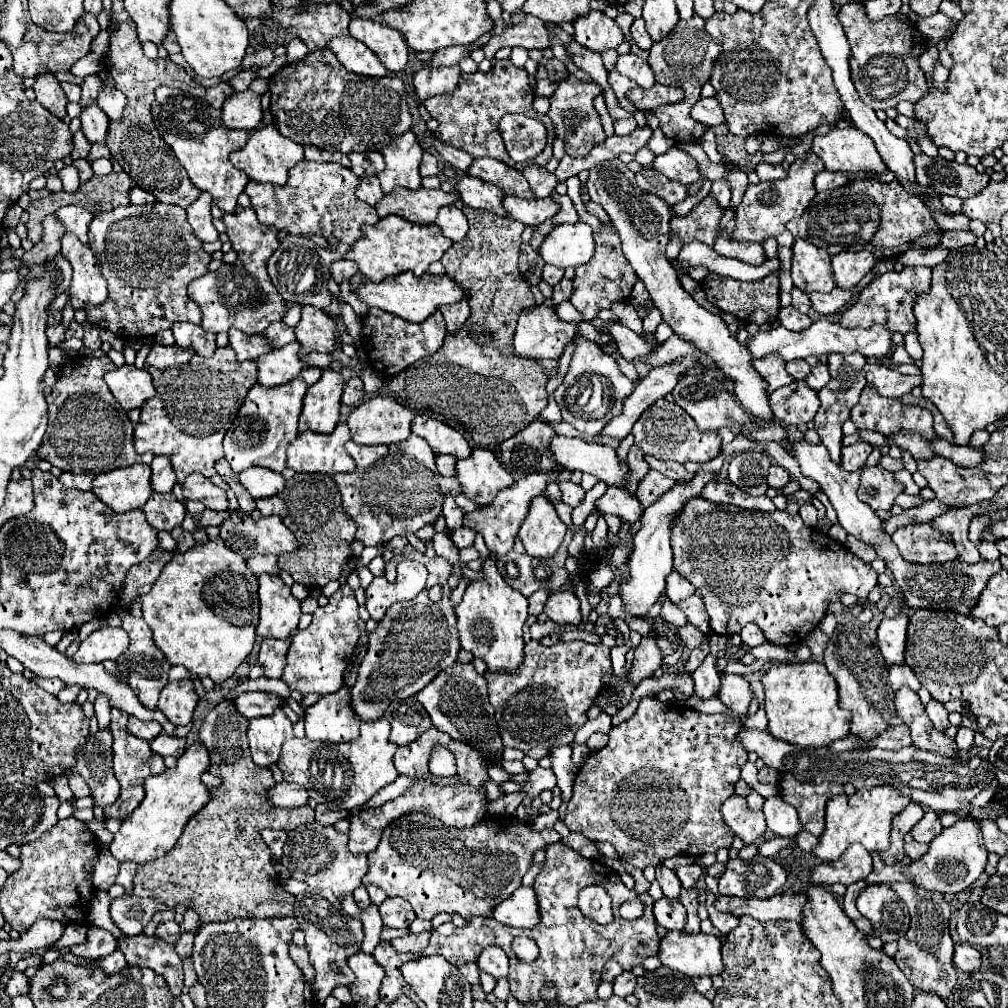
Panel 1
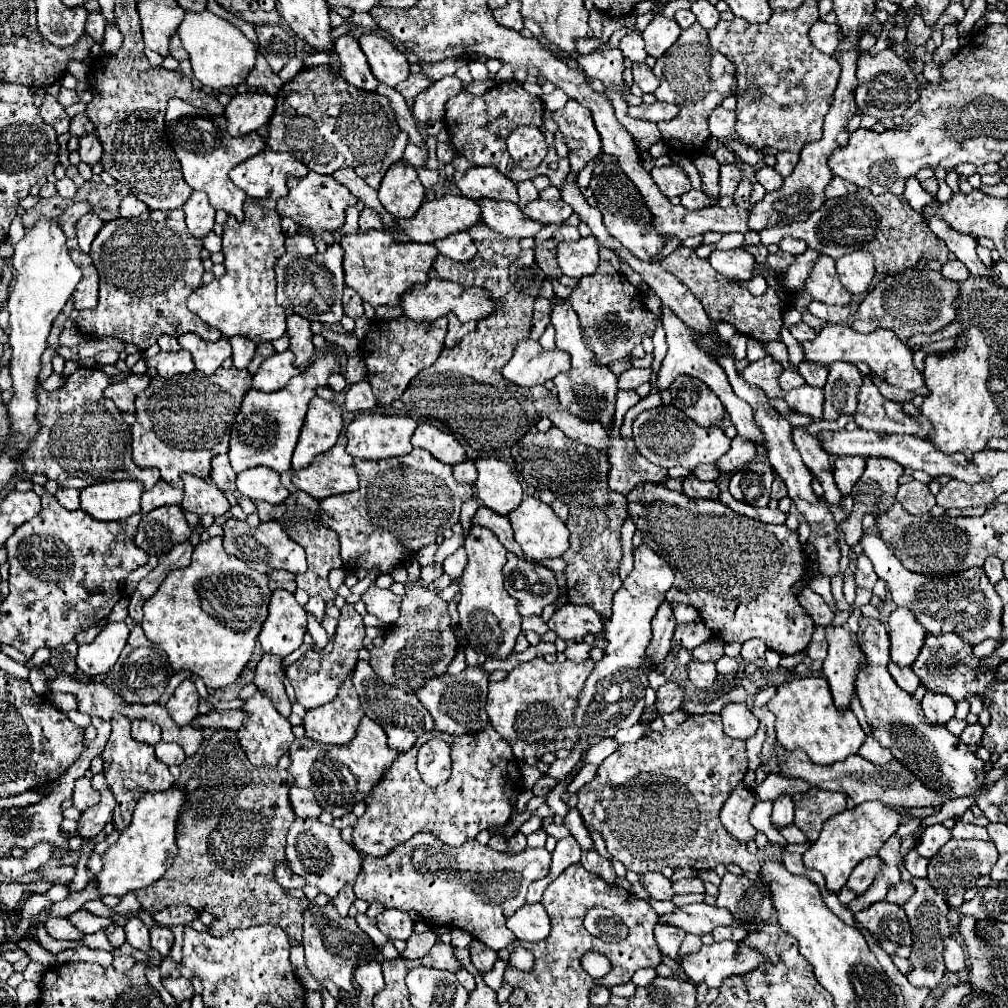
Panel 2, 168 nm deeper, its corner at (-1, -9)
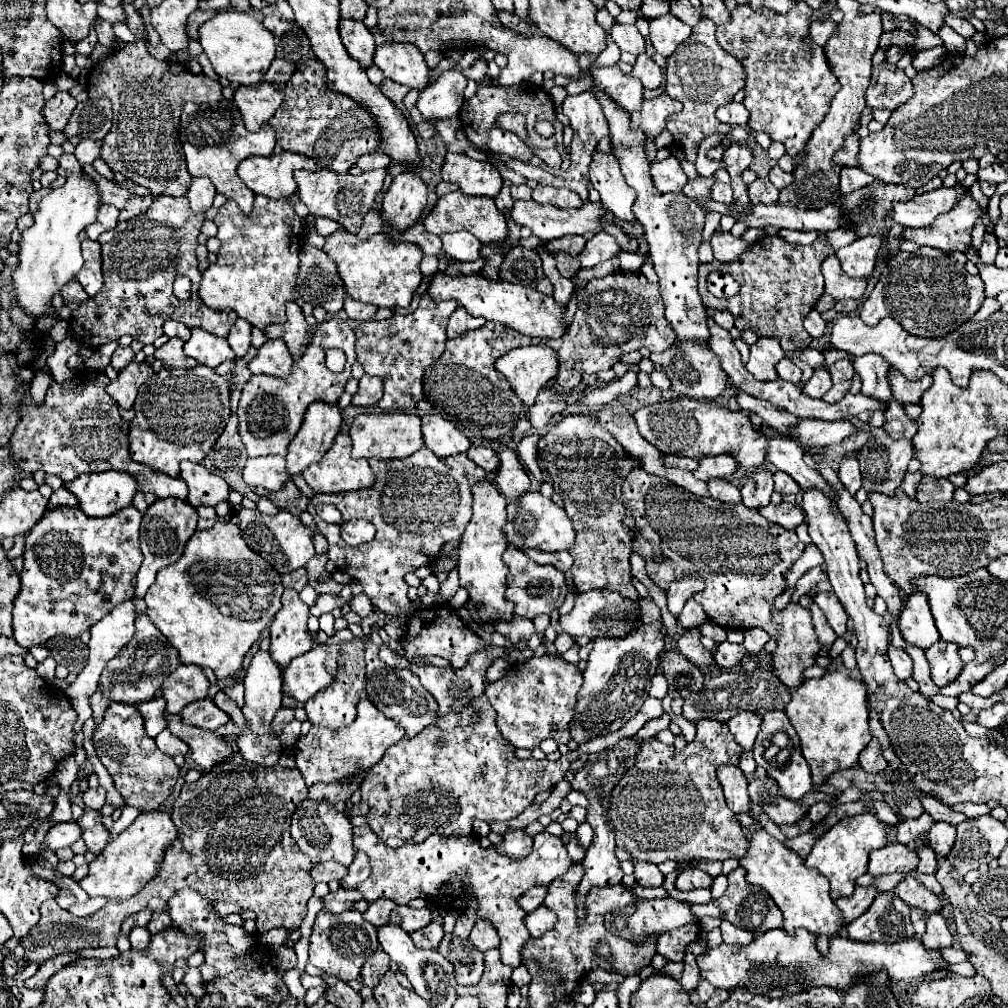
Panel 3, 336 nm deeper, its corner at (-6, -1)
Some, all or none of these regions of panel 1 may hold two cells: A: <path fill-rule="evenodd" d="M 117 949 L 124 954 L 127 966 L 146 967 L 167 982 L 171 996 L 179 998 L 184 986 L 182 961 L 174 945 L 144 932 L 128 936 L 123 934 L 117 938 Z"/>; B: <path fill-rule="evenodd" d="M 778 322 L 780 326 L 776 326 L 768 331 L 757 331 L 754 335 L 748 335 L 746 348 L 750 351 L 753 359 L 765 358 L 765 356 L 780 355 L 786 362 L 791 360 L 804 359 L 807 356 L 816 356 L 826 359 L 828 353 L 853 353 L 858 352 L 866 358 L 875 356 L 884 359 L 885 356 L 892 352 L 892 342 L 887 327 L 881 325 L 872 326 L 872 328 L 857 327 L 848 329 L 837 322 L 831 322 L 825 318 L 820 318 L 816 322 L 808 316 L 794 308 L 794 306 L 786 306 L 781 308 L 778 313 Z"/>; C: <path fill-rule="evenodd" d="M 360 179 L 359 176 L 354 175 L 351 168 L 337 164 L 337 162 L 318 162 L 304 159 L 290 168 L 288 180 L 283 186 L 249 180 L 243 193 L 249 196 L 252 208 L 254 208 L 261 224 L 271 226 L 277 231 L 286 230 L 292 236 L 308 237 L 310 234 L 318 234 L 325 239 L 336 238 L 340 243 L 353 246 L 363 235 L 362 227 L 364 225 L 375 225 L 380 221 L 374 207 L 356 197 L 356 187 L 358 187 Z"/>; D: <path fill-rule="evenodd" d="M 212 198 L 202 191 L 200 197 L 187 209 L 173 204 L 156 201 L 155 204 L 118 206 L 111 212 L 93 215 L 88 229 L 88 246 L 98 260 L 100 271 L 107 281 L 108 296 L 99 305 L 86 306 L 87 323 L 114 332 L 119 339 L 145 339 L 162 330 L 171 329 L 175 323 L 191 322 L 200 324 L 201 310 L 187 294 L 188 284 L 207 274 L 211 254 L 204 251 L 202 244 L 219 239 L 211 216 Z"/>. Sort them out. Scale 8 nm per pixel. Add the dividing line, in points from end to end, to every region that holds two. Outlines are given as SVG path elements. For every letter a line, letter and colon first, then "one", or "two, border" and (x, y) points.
A: one
B: two, border (813, 322), (807, 328), (800, 330), (788, 329), (780, 325)
C: one
D: two, border (186, 209), (186, 219), (191, 230), (203, 242)

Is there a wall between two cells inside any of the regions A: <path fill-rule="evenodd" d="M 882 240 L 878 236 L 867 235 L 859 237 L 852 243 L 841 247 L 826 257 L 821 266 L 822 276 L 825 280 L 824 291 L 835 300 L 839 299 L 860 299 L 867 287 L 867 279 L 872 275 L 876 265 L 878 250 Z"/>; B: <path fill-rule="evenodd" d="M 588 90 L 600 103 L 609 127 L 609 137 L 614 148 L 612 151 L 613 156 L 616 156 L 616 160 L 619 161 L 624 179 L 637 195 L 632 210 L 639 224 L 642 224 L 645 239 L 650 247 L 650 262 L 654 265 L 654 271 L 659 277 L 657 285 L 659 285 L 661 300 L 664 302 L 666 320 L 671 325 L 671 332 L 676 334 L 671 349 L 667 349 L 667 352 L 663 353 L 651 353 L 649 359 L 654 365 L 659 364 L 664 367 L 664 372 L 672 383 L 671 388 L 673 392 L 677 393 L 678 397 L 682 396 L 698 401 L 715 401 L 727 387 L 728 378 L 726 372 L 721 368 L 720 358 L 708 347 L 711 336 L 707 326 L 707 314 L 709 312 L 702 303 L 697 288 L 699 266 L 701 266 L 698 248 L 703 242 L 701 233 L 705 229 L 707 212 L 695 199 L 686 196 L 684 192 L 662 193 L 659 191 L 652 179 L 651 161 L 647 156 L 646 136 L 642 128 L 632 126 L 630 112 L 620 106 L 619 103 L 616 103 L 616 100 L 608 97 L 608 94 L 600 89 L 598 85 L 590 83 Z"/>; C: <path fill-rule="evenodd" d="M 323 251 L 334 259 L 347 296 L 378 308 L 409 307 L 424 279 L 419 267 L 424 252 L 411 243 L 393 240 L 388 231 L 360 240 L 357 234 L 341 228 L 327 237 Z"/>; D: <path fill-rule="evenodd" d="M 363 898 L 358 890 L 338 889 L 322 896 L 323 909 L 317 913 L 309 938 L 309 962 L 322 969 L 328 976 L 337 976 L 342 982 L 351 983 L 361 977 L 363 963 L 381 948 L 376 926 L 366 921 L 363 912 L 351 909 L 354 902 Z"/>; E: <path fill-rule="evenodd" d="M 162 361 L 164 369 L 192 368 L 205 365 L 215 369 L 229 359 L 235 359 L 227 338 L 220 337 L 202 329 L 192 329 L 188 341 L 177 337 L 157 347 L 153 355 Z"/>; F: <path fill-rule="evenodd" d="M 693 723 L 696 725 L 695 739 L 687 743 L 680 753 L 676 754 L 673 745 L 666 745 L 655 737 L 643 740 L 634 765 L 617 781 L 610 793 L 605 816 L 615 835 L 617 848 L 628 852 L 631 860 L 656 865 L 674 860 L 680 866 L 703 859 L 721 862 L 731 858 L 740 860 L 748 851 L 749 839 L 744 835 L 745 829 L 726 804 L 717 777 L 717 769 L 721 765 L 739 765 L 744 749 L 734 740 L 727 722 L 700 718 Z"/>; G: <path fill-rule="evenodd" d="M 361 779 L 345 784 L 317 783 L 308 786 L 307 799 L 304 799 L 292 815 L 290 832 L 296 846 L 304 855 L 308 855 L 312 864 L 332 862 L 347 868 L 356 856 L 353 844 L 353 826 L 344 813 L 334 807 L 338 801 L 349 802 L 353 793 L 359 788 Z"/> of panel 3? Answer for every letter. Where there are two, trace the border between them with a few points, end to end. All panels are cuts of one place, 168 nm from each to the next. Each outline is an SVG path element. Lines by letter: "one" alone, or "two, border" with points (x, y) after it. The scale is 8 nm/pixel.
A: two, border (834, 252), (841, 268), (849, 276), (866, 280)
B: two, border (675, 342), (686, 340), (707, 347)
C: one
D: two, border (324, 908), (335, 913), (350, 909)
E: two, border (184, 342), (182, 350), (199, 363)
F: one
G: two, border (307, 799), (317, 803), (326, 802), (333, 805)

